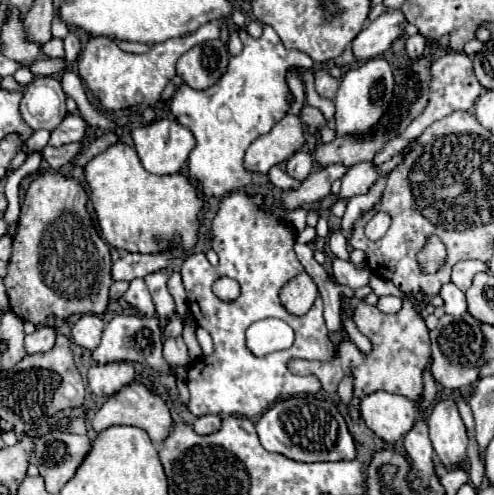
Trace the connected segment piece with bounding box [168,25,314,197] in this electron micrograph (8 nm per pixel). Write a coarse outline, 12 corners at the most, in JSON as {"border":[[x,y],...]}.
{"border":[[264,25],[212,89],[168,103],[190,129],[190,177],[224,197],[268,175],[244,153],[290,107],[288,67],[310,69]]}

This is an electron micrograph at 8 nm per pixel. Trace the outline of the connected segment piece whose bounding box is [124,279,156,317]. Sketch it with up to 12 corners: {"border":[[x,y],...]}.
{"border":[[132,279],[124,293],[142,315],[156,315],[144,279]]}

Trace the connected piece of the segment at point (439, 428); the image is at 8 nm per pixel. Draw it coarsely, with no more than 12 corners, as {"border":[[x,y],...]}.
{"border":[[454,401],[428,417],[434,453],[444,467],[466,459],[466,429]]}

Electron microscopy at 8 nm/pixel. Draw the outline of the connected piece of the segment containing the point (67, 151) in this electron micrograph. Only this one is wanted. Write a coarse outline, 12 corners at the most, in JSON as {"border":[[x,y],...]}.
{"border":[[84,143],[52,147],[42,153],[54,171],[82,151]]}

